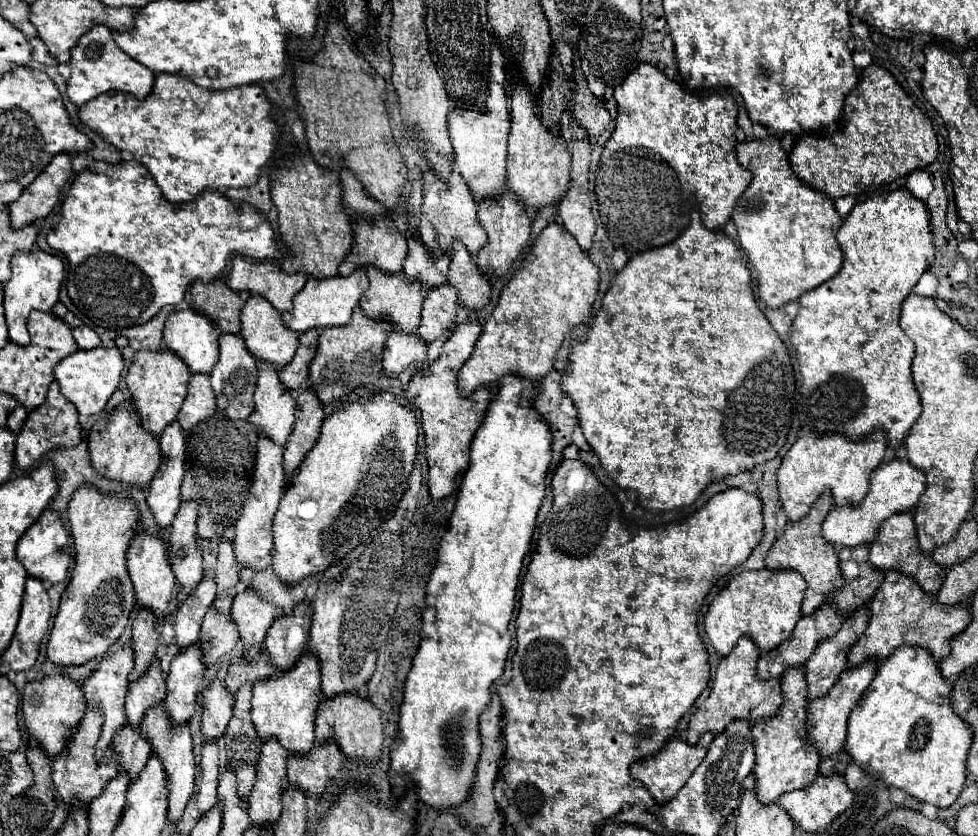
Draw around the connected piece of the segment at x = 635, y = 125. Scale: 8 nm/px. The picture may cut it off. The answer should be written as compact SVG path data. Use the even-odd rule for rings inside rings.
M650 63L638 65L638 67L626 77L626 81L624 81L620 87L614 89L614 99L616 99L616 103L618 103L616 127L614 127L612 137L606 141L602 159L600 159L600 163L598 163L598 169L596 169L596 189L594 189L598 207L600 207L600 219L602 219L602 223L606 225L606 229L608 229L608 225L610 225L610 229L612 229L612 233L610 233L610 243L612 243L614 247L618 247L618 249L624 249L624 251L628 253L628 257L638 255L638 253L644 253L644 251L648 251L648 249L656 249L656 247L668 245L668 243L674 241L678 235L682 235L682 231L688 227L688 223L690 223L690 211L692 211L692 209L698 209L698 211L700 211L702 221L704 221L704 225L706 225L708 229L712 229L712 231L722 231L722 229L726 227L726 223L732 219L734 207L736 207L738 199L742 197L742 193L746 191L746 187L750 185L750 179L752 179L750 171L742 169L740 163L736 161L737 140L736 137L734 137L734 131L738 129L738 107L736 107L736 101L734 101L728 93L710 93L710 95L690 93L690 91L682 89L678 83L670 81L658 67L654 67L654 65L650 65ZM642 195L648 197L646 207L650 207L650 211L634 215L634 209L638 207L638 203L644 205L644 201L640 199Z

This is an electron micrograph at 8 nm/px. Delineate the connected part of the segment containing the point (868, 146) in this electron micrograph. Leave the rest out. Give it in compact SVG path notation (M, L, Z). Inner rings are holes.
M870 65L862 71L860 83L844 101L838 133L822 139L814 135L798 139L790 153L790 167L804 185L836 201L848 195L858 197L872 185L888 185L900 181L916 169L926 169L936 161L936 157L938 157L938 139L928 117L914 105L914 101L904 93L904 89L896 83L896 79L886 69L878 65Z

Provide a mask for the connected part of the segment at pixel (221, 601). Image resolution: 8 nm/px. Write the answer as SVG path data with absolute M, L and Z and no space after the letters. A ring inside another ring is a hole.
M230 541L220 543L218 547L218 561L216 561L216 599L214 599L214 607L218 613L222 615L230 615L230 605L232 599L238 593L240 587L240 579L238 579L238 565L234 561L234 551Z

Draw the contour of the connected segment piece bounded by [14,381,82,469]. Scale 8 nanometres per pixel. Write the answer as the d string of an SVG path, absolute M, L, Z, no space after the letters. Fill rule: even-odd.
M52 381L46 401L32 409L24 421L24 427L16 439L16 465L20 469L28 469L34 461L38 461L46 451L56 449L56 447L74 447L78 441L82 439L82 427L78 423L78 411L74 407L74 403L70 403L62 393L56 381Z

